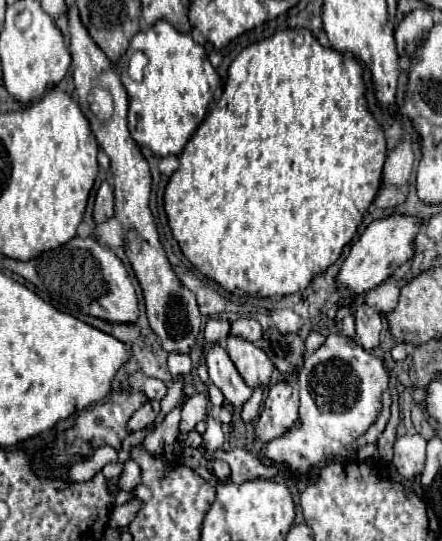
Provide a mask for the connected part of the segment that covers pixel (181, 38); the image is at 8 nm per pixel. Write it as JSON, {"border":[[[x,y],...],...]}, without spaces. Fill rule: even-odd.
{"border":[[[160,19],[148,31],[140,31],[132,37],[120,67],[120,79],[128,93],[128,129],[132,139],[158,157],[180,155],[186,141],[202,123],[214,91],[220,85],[218,73],[210,65],[204,47],[194,43],[190,33],[180,33],[166,23],[166,19]],[[134,51],[142,51],[148,57],[142,83],[132,81],[124,69]]]}

